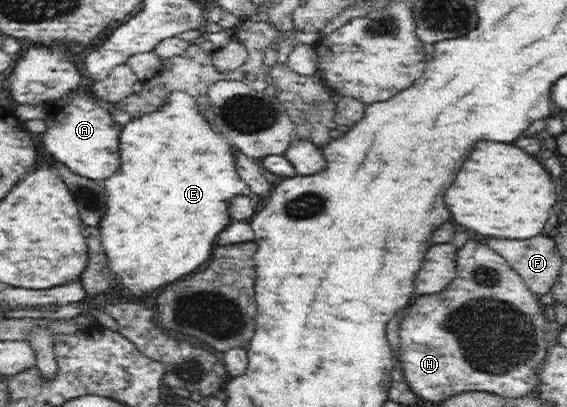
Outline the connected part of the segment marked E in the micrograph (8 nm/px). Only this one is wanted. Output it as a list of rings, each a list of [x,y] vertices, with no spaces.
[[[174,90],[167,95],[166,101],[157,109],[141,116],[141,118],[133,118],[130,122],[123,125],[120,130],[121,136],[118,136],[118,150],[121,152],[121,168],[109,178],[105,180],[105,188],[107,188],[107,196],[109,196],[109,204],[107,204],[107,212],[101,218],[101,242],[105,253],[107,253],[107,261],[111,271],[115,273],[116,288],[120,288],[120,292],[129,292],[129,294],[145,294],[151,292],[157,286],[163,286],[167,282],[173,282],[177,278],[181,278],[183,274],[193,272],[199,264],[203,264],[207,258],[212,255],[212,250],[216,247],[213,240],[219,232],[227,228],[232,222],[230,214],[227,214],[227,208],[232,198],[239,194],[249,196],[250,188],[246,182],[239,176],[237,165],[235,165],[235,148],[224,135],[219,134],[214,125],[205,119],[205,116],[199,111],[199,105],[193,96],[181,90]]]

